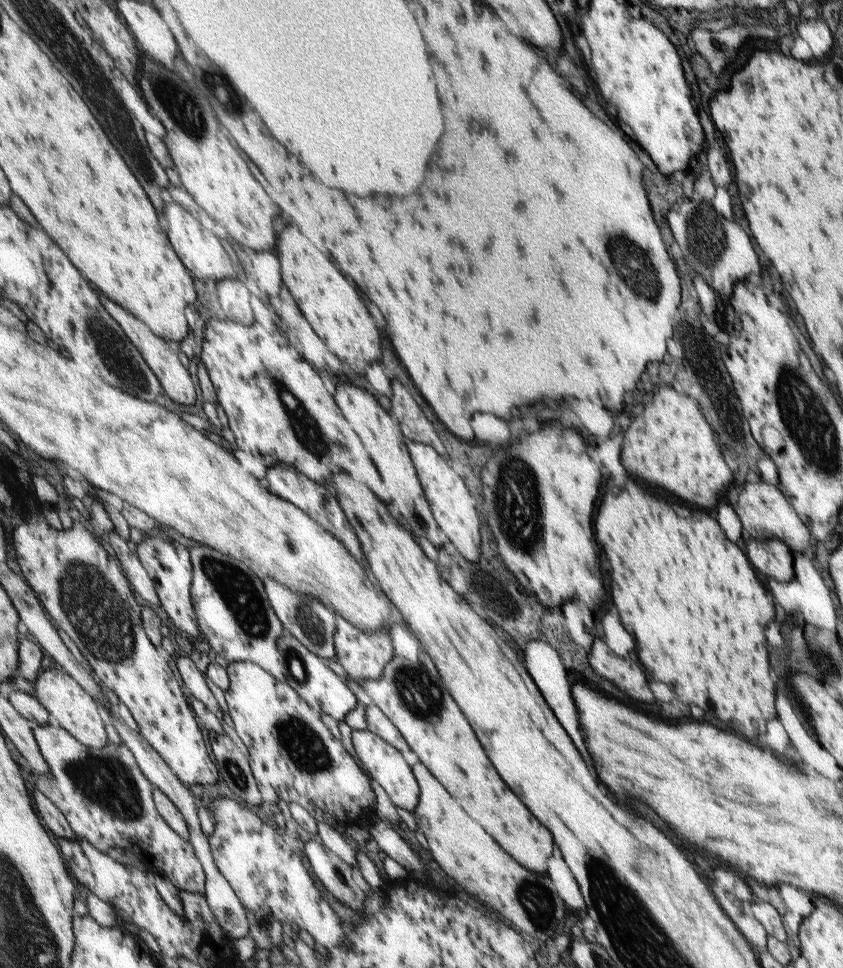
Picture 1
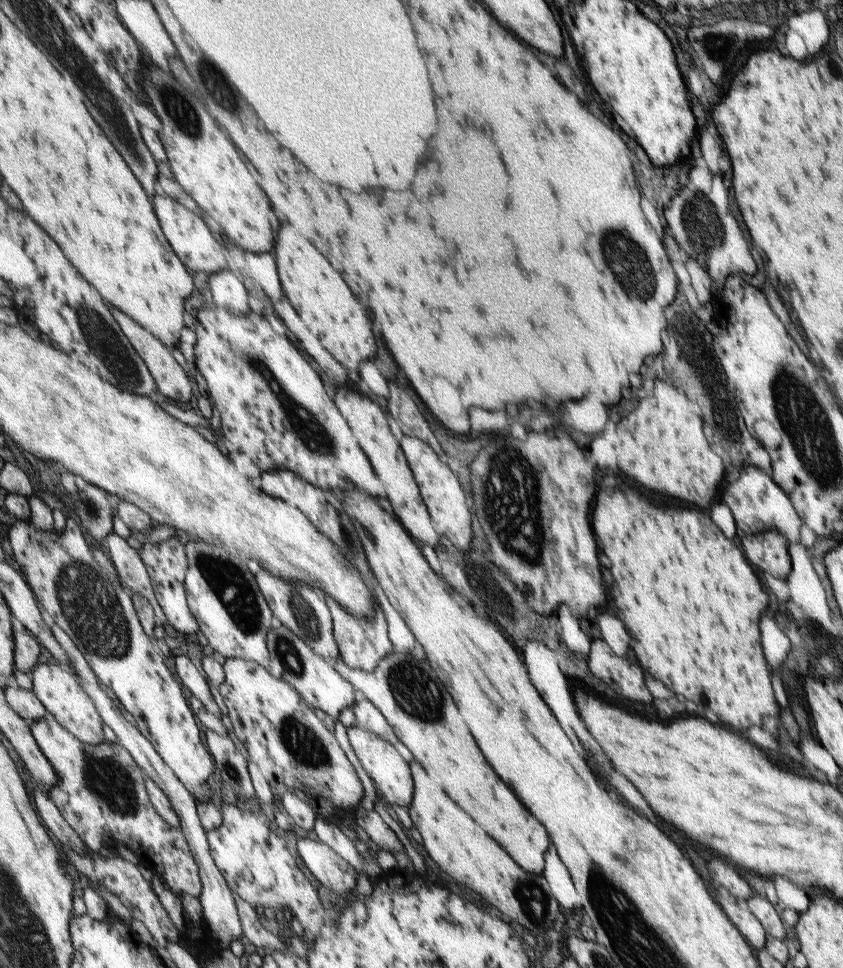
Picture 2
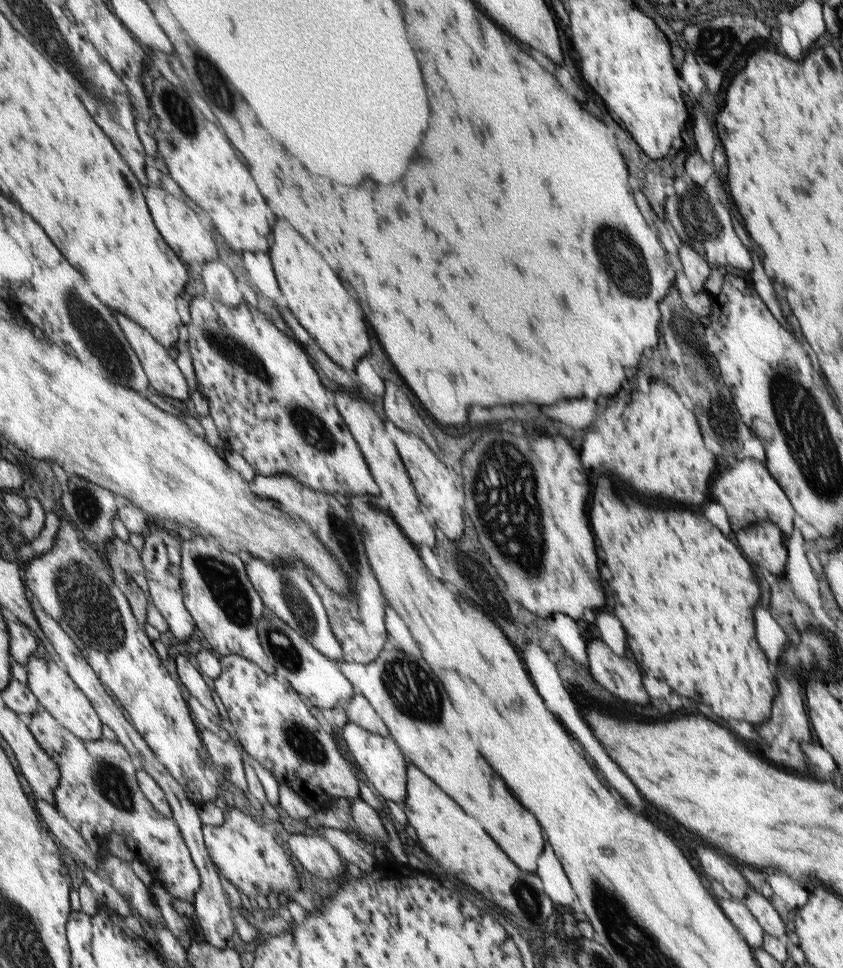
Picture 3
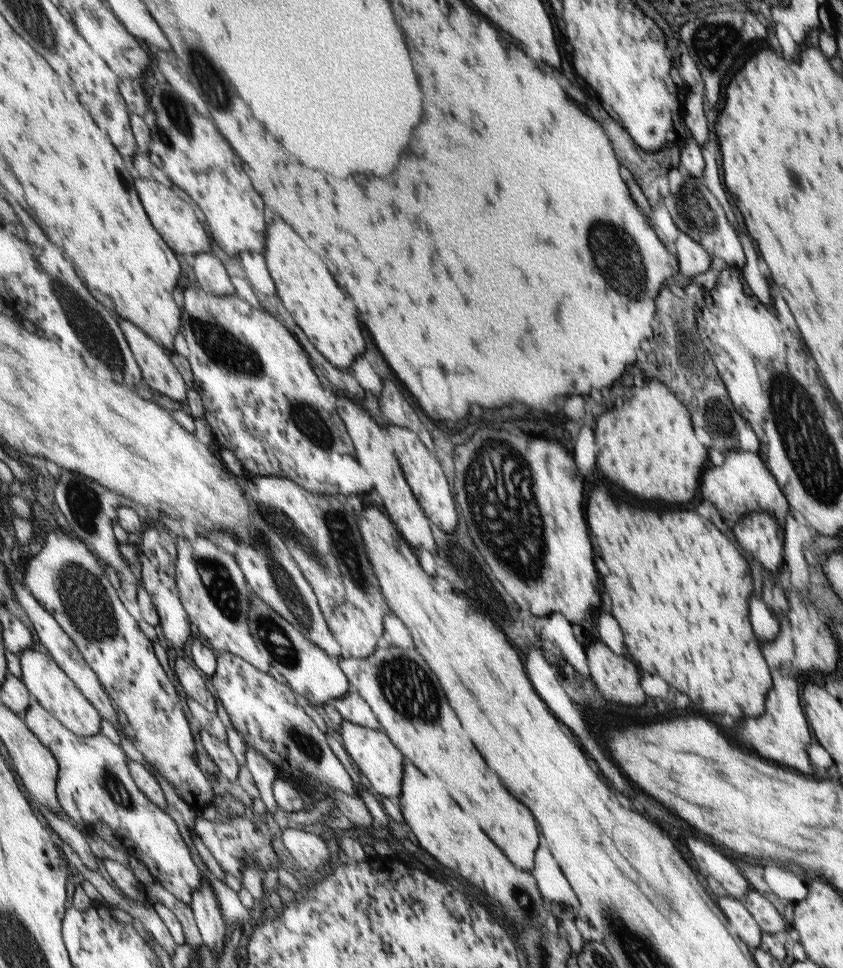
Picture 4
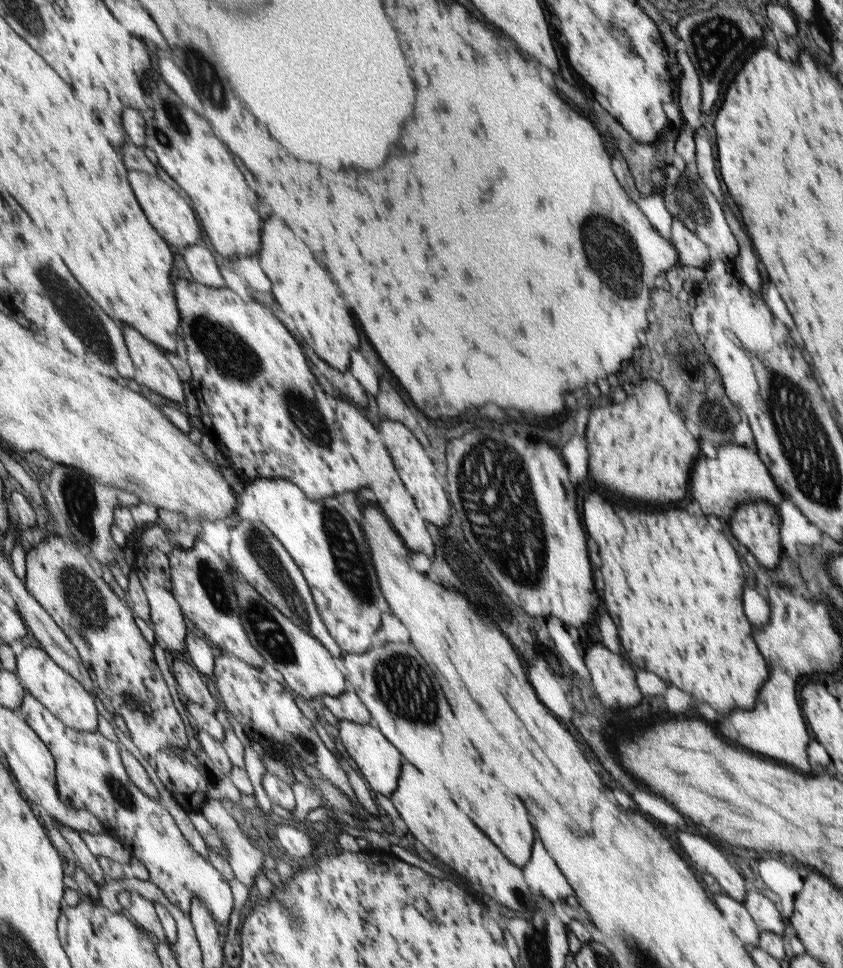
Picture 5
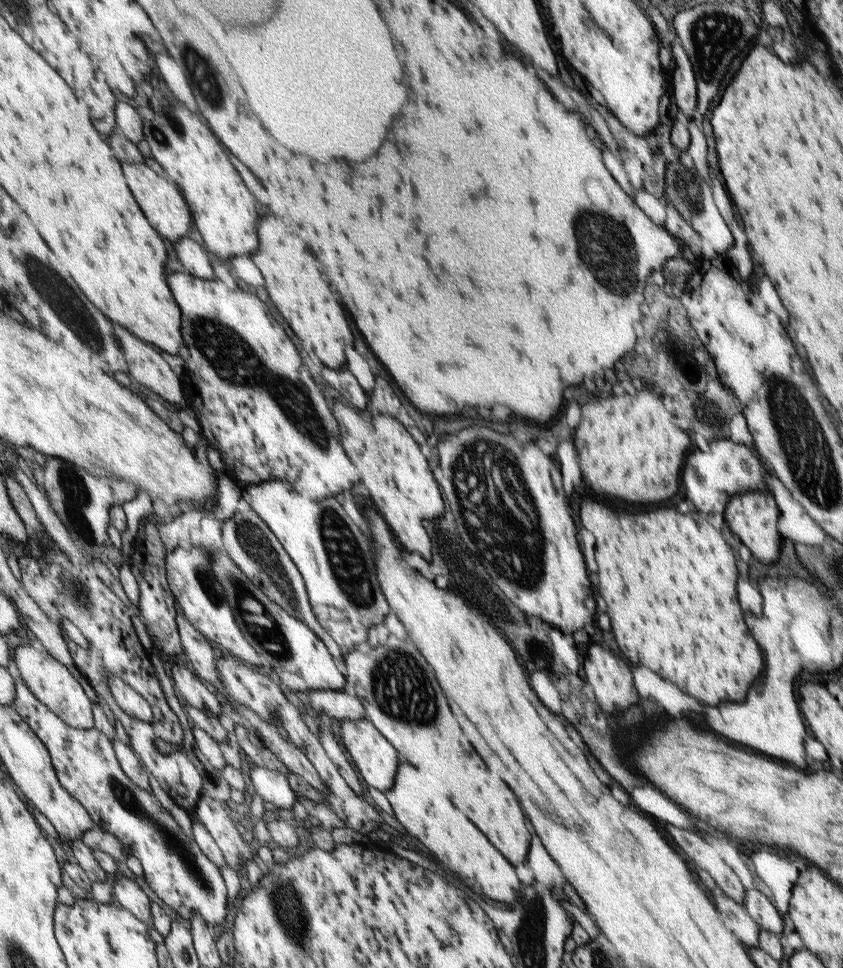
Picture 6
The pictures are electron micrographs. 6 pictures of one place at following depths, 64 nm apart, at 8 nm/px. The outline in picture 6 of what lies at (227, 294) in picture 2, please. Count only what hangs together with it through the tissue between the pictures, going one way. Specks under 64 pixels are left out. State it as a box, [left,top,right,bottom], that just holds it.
[173,236,217,280]

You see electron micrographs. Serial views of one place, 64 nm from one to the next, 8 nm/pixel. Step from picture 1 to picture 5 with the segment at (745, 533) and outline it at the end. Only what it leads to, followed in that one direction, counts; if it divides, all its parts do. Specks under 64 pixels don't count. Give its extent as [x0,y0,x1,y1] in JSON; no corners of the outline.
[689,446,781,522]

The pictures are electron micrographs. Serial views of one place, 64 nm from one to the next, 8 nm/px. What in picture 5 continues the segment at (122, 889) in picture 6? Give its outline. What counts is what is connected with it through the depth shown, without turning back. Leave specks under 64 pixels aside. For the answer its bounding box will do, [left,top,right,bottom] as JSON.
[118,891,172,944]

